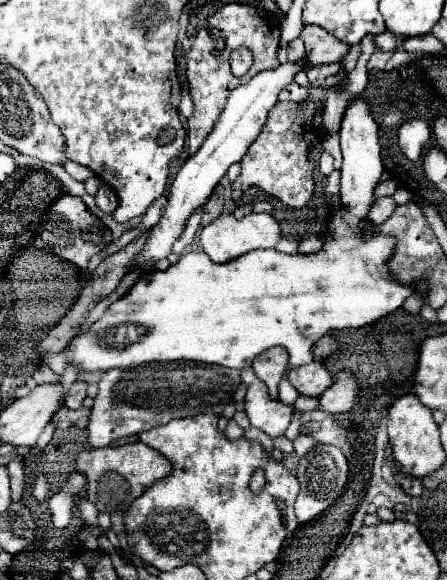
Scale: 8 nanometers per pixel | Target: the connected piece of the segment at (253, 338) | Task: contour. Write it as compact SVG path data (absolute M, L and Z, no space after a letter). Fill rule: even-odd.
M351 95L349 101L347 101L347 107L343 111L343 117L341 117L341 125L339 125L339 137L341 137L341 151L343 151L343 167L341 167L341 205L343 205L343 211L341 213L335 213L335 219L329 223L329 229L327 229L327 235L333 235L333 241L325 245L325 249L321 249L319 253L313 253L313 255L285 255L285 253L279 253L275 249L259 249L259 251L251 251L235 261L229 261L229 263L223 263L223 265L217 265L213 263L205 253L187 253L183 255L175 265L171 265L167 271L155 271L151 273L149 277L143 277L139 279L123 297L119 297L115 303L111 303L105 313L101 315L101 319L97 319L85 333L77 333L69 343L67 347L57 353L57 355L51 355L47 359L47 365L57 373L61 375L61 371L65 371L67 365L75 365L77 371L85 373L85 375L91 375L91 373L105 373L113 367L119 367L119 369L129 369L129 367L137 367L137 365L143 365L143 363L165 363L165 361L199 361L199 363L215 363L215 365L223 365L223 367L229 367L229 369L249 369L253 359L271 349L271 347L285 347L289 351L289 367L299 367L299 365L305 365L309 363L311 359L307 357L311 345L315 341L319 341L325 333L329 333L331 329L347 329L347 327L363 327L363 325L371 325L375 323L377 319L385 317L387 313L399 309L403 305L403 301L413 293L413 287L405 287L405 285L399 285L391 275L389 271L383 271L391 253L393 253L393 243L391 237L373 237L369 241L363 241L361 239L361 229L363 229L363 223L367 219L367 211L369 207L373 205L373 189L375 185L379 183L379 177L383 173L383 163L381 163L381 155L379 155L379 135L377 135L377 123L373 121L373 115L371 115L371 109L369 109L369 103L357 95ZM119 325L143 325L147 327L147 333L143 333L135 343L129 343L129 345L123 345L123 347L111 347L111 339L107 341L109 333L115 331Z

